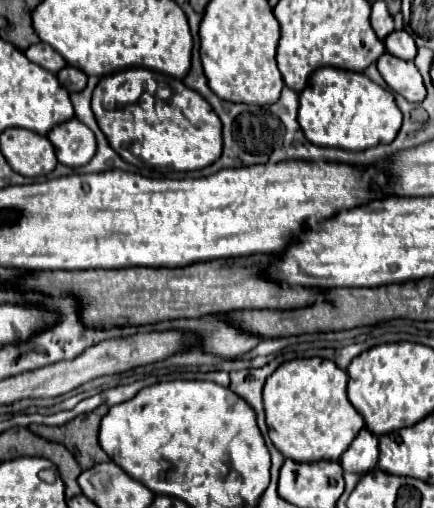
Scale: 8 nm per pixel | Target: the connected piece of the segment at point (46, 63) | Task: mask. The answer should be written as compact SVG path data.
M44 42L30 46L24 54L26 54L34 64L38 64L38 66L42 66L42 68L54 72L54 74L66 66L66 60L64 60L52 46L48 46L48 44L44 44Z

